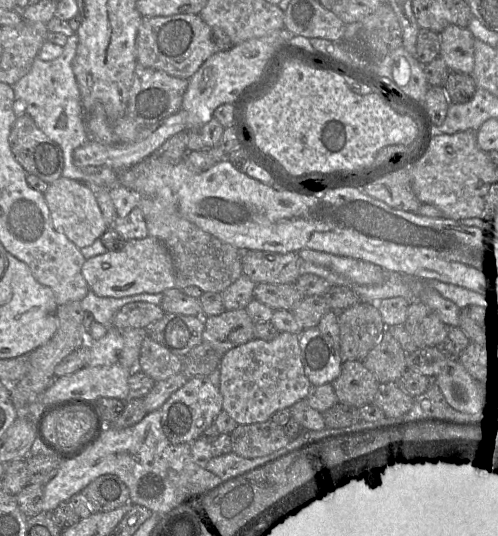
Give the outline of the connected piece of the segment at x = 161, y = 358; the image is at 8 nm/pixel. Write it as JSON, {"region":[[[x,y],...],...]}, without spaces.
{"region":[[[146,336],[141,345],[137,369],[158,382],[182,372],[183,359]]]}

